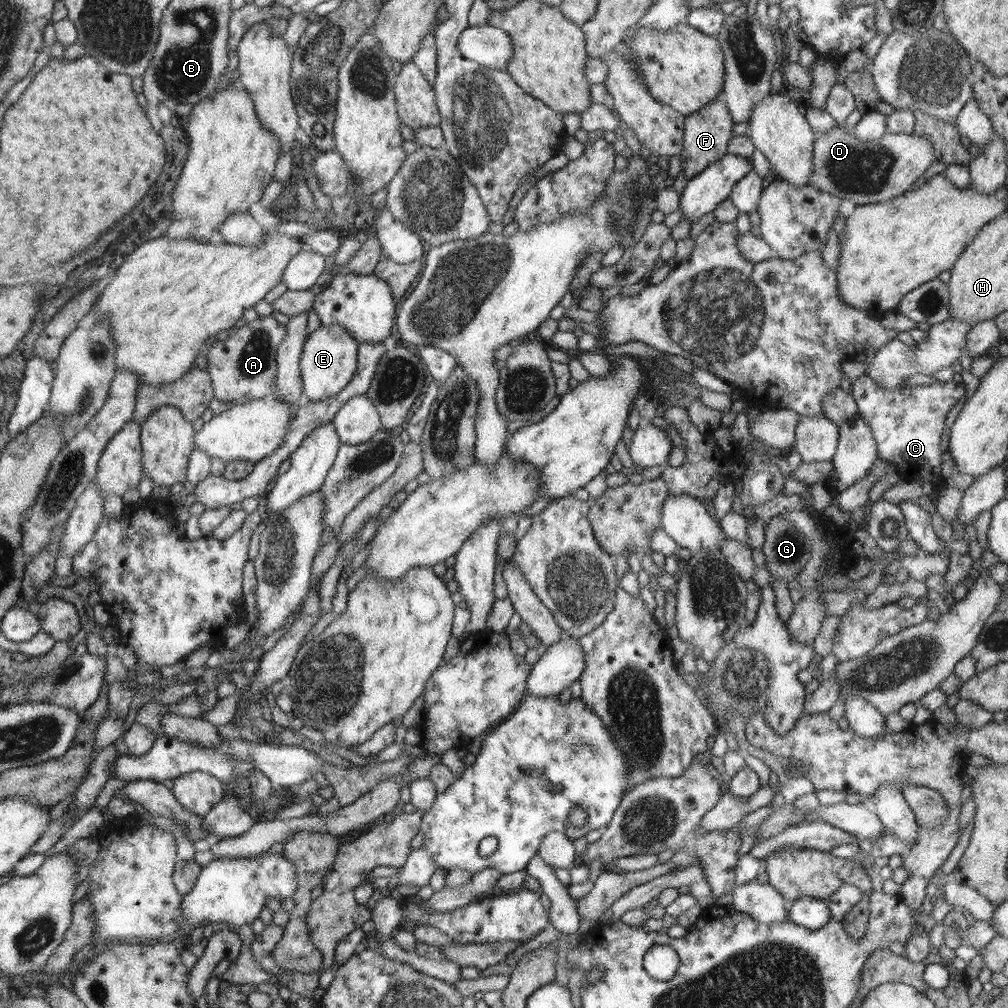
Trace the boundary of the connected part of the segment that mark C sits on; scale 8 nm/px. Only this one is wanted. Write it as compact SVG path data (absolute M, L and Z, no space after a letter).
M862 375L852 382L851 396L856 401L860 416L873 432L877 444L879 458L886 463L892 463L902 479L914 481L928 481L931 484L931 492L940 498L941 491L948 485L942 480L940 464L942 464L942 449L940 440L944 432L944 421L949 410L959 402L966 388L964 383L958 381L936 381L932 384L914 385L911 387L898 387L885 391L873 378Z

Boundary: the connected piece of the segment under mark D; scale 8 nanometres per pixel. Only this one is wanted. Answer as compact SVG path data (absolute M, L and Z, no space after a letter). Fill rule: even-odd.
M840 126L826 133L816 133L813 150L813 169L809 176L809 185L818 187L822 192L833 194L839 199L848 199L856 205L876 204L889 201L910 189L921 178L925 170L935 160L933 146L926 137L914 134L892 134L886 131L882 138L872 142L862 142L850 130L844 131Z

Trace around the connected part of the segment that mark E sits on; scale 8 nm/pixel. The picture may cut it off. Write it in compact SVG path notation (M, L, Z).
M320 325L317 330L309 334L302 346L300 356L301 377L303 380L303 394L305 400L312 402L338 394L350 382L357 369L357 355L359 342L344 326Z

